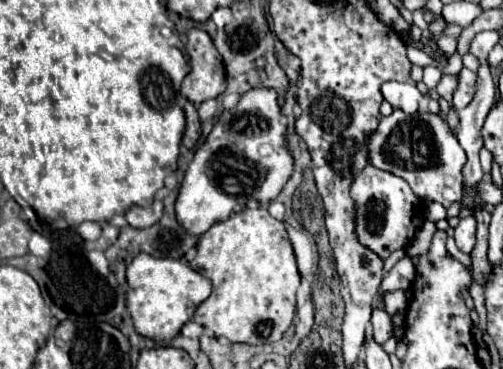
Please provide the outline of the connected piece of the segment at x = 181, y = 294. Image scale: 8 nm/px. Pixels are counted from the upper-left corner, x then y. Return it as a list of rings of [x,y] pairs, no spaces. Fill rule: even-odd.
[[[139,252],[127,266],[127,310],[135,330],[151,340],[171,340],[191,320],[195,308],[209,298],[211,280],[173,258],[155,258]]]

